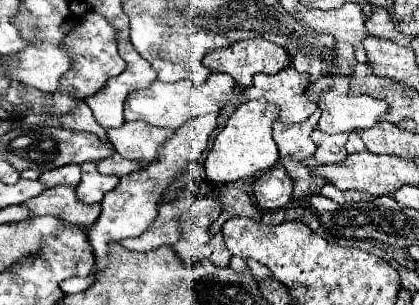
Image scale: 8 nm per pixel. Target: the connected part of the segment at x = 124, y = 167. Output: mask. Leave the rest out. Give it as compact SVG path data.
M118 152L112 156L112 158L104 158L98 162L98 170L100 174L114 174L114 176L126 176L126 174L132 174L132 172L138 172L142 170L144 164L138 162L138 160L128 160L128 158L122 158Z

